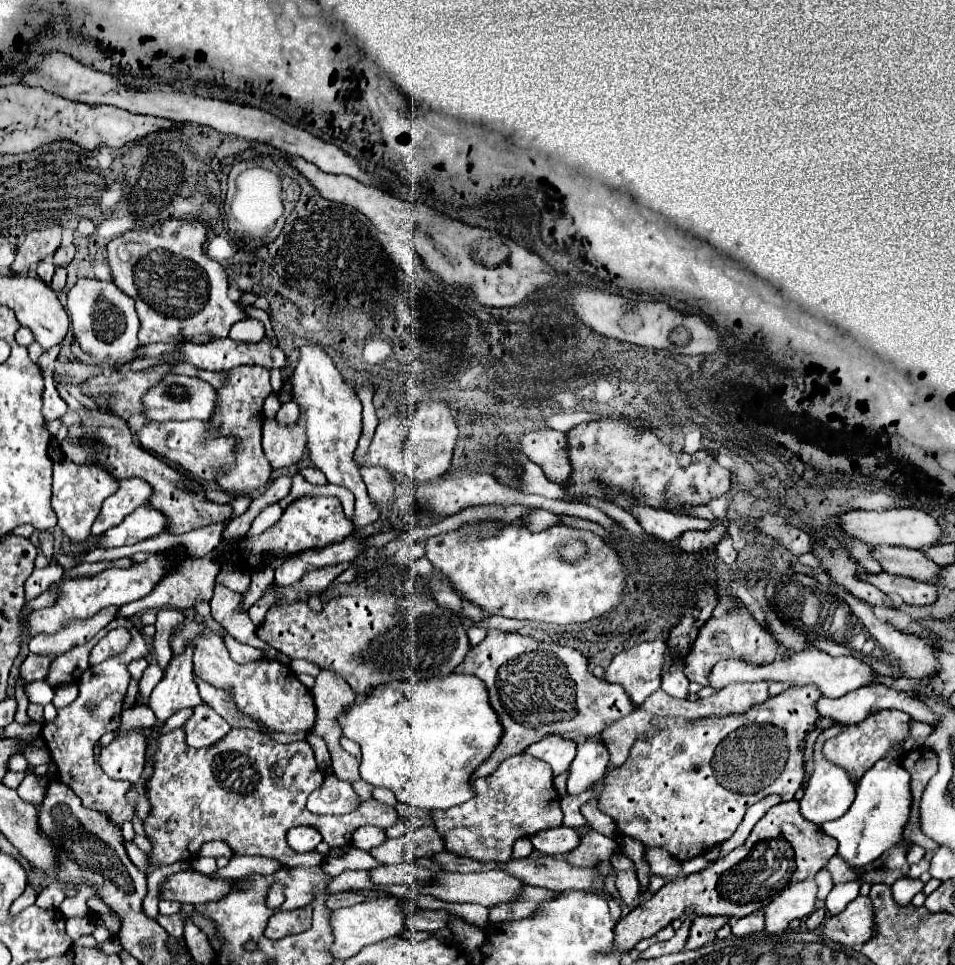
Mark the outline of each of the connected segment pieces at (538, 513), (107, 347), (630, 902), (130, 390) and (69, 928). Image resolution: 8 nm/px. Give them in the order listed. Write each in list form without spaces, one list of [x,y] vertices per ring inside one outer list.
[[[532,510],[528,516],[524,516],[528,520],[528,528],[538,532],[538,530],[546,530],[554,524],[560,524],[560,518],[554,512],[548,510]]]
[[[78,280],[76,286],[68,292],[68,314],[72,320],[74,336],[80,348],[96,362],[110,366],[124,366],[138,358],[138,330],[140,320],[134,308],[134,300],[118,290],[110,282],[102,280]]]
[[[618,870],[614,884],[628,908],[636,908],[640,904],[640,884],[634,870],[628,870],[628,872]]]
[[[162,364],[162,366],[154,368],[154,370],[148,370],[148,372],[114,370],[114,372],[108,374],[108,370],[106,370],[106,372],[94,376],[94,378],[84,380],[84,382],[80,384],[80,392],[82,392],[86,398],[90,398],[94,404],[98,404],[98,408],[100,408],[102,412],[110,412],[110,414],[116,414],[116,416],[124,418],[124,420],[130,424],[130,428],[134,430],[134,428],[140,428],[140,426],[146,422],[146,418],[142,416],[142,402],[140,402],[140,398],[142,398],[164,374],[168,374],[168,366],[166,366],[166,364]]]
[[[70,918],[66,920],[66,932],[76,942],[82,936],[88,936],[94,932],[94,924],[90,924],[90,918]]]

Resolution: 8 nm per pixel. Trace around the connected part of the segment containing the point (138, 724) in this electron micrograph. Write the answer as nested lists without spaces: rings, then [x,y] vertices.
[[[134,706],[122,712],[122,726],[120,728],[150,728],[154,726],[156,716],[150,712],[148,706]]]

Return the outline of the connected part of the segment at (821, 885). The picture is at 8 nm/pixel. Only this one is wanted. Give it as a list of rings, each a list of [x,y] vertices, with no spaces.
[[[826,868],[820,870],[820,872],[814,876],[814,880],[816,880],[816,884],[818,884],[818,900],[824,902],[826,896],[828,896],[828,892],[834,888],[830,876],[826,876]]]

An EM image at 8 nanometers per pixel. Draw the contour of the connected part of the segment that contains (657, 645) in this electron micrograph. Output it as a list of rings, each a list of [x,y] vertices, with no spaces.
[[[642,642],[620,652],[606,670],[606,680],[620,684],[630,700],[640,706],[652,692],[660,688],[666,642]]]

